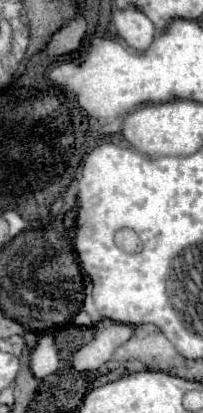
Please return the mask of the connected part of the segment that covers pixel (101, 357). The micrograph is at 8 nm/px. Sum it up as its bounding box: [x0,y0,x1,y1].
[73,323,133,371]

